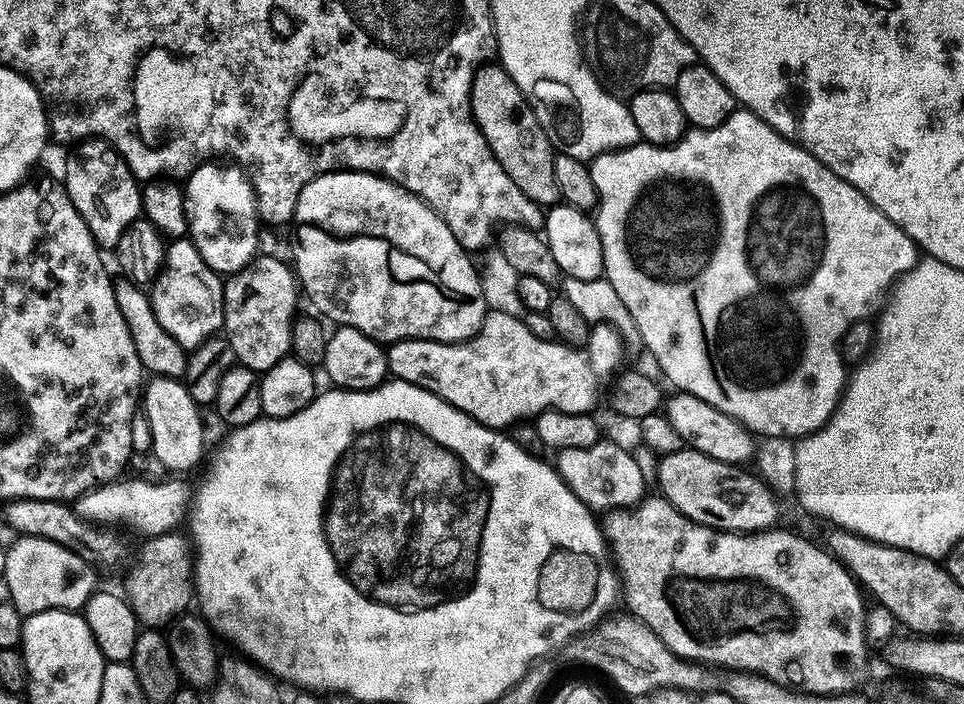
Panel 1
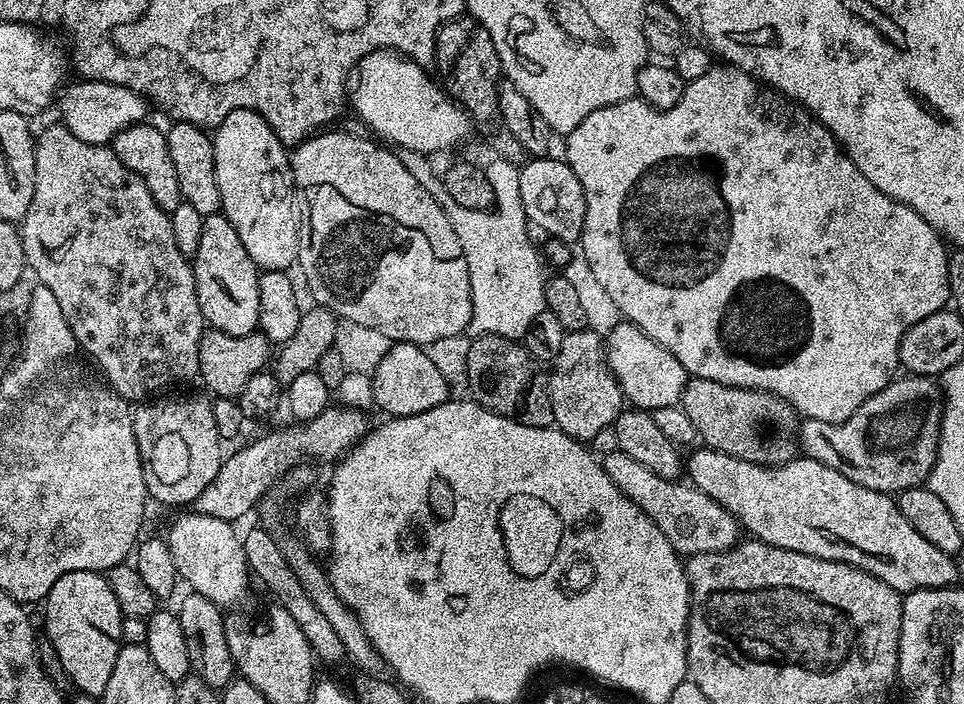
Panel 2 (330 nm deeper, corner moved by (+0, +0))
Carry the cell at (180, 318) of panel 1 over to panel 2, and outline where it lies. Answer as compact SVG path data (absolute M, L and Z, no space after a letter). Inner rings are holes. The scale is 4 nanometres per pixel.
M223 214L204 217L202 239L190 263L194 274L194 290L198 294L198 306L204 315L205 325L235 336L253 335L260 327L258 282L262 276L250 254L246 254L246 246L242 246L234 226L230 226Z

